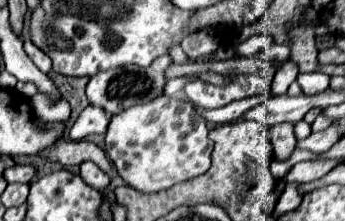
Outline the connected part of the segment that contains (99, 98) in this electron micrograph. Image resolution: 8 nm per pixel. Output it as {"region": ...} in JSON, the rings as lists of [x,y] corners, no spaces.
{"region":[[[159,56],[159,60],[153,60],[149,68],[123,66],[123,68],[109,68],[107,72],[99,72],[87,84],[89,104],[103,108],[107,114],[119,114],[129,106],[147,104],[163,94],[163,86],[165,86],[163,72],[167,70],[169,64],[171,64],[171,56]]]}

